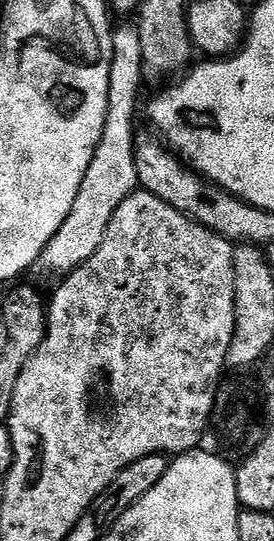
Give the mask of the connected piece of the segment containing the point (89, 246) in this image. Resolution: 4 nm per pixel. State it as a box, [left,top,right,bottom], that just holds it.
[39,26,144,277]

